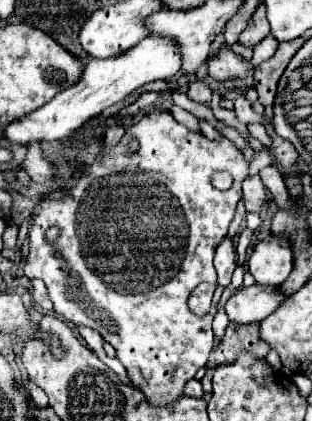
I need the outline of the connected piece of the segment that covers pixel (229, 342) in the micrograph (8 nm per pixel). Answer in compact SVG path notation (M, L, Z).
M228 323L224 337L214 351L216 365L232 363L238 351L242 349L252 351L256 357L266 357L266 353L270 351L270 345L260 337L260 323L248 323L248 325Z

